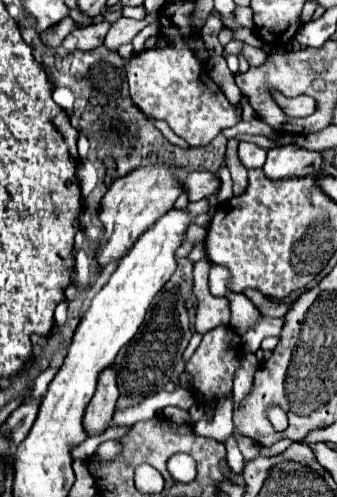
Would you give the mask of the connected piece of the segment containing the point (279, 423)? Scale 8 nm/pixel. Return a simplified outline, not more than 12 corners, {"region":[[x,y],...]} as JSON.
{"region":[[269,408],[269,420],[279,432],[289,425],[286,412]]}

